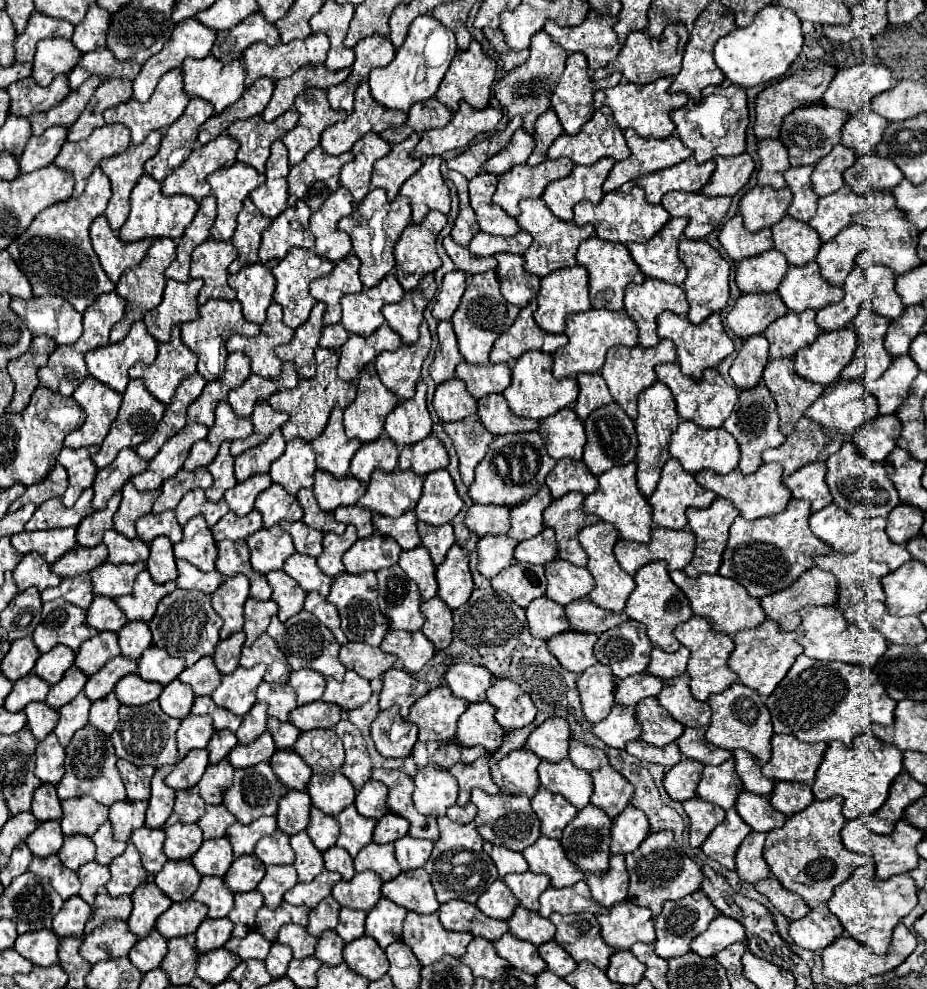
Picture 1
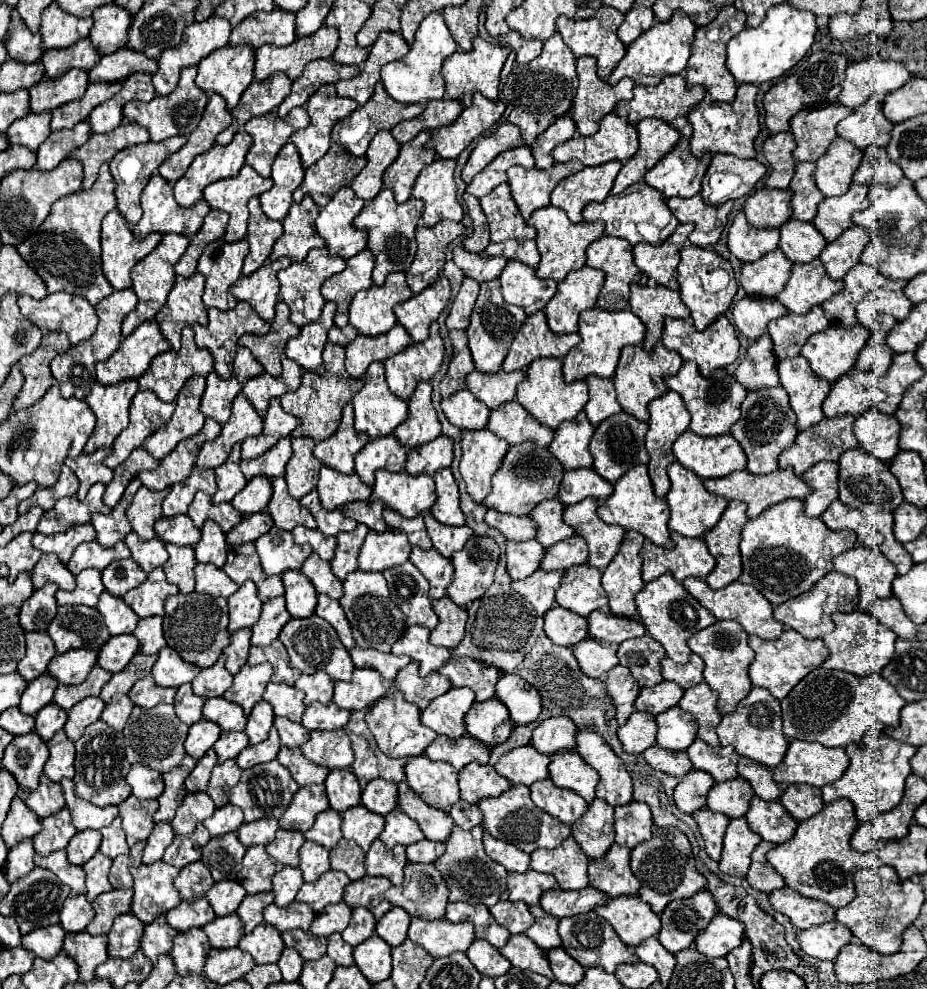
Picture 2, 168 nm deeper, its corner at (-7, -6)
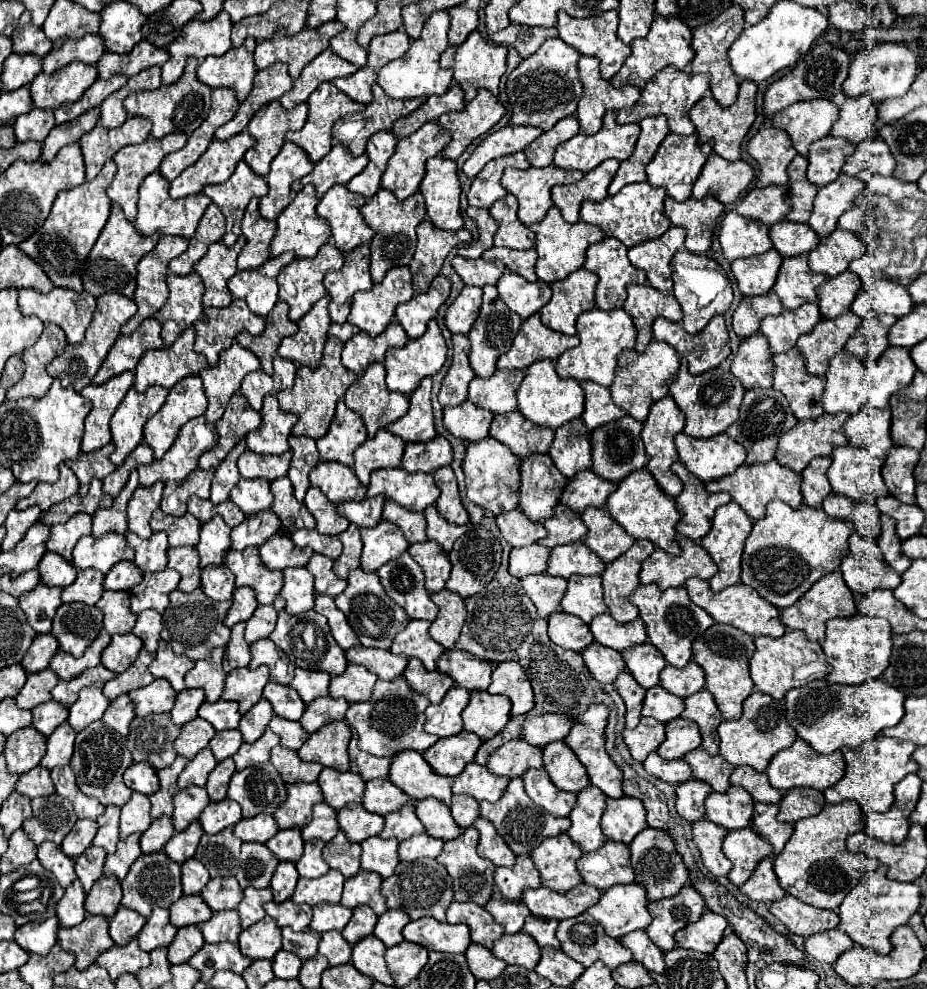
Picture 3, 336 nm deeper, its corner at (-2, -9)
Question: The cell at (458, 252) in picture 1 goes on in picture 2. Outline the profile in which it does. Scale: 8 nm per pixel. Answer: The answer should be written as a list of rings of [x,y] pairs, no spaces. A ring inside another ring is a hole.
[[[457,246],[453,250],[453,262],[463,270],[463,274],[467,278],[473,278],[477,282],[487,282],[487,280],[495,280],[501,276],[507,258],[503,256],[491,256],[491,258],[481,258],[479,254],[471,254],[467,250],[463,250],[461,246]]]

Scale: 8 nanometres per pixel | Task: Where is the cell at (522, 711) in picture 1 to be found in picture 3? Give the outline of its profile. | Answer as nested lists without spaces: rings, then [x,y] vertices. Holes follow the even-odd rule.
[[[502,661],[496,665],[496,669],[492,671],[492,683],[488,691],[506,695],[512,701],[512,717],[524,715],[534,707],[532,685],[524,669],[516,661]]]

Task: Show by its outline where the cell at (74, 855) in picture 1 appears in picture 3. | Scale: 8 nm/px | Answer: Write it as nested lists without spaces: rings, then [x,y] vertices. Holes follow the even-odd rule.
[[[80,819],[76,821],[74,825],[74,831],[70,831],[70,835],[66,835],[66,839],[62,841],[62,851],[68,855],[68,857],[78,857],[82,855],[90,845],[92,845],[92,839],[96,837],[96,821],[92,819]]]

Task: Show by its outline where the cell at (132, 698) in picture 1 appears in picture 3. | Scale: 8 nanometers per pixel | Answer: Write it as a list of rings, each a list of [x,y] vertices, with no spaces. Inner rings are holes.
[[[154,679],[148,687],[128,693],[136,703],[136,715],[144,717],[150,713],[166,713],[174,707],[176,691],[170,687],[168,679]]]

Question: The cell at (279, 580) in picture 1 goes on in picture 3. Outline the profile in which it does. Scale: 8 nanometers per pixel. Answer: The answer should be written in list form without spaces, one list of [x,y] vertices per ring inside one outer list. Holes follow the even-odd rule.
[[[286,569],[284,571],[284,587],[280,591],[286,601],[286,611],[290,615],[304,613],[314,607],[314,577],[308,569]]]

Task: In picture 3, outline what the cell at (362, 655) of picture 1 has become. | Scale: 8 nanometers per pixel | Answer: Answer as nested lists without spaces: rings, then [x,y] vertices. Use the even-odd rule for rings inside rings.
[[[362,645],[348,649],[346,659],[350,663],[364,665],[368,671],[378,675],[380,679],[400,677],[408,663],[406,655],[394,655],[388,649],[372,649],[372,647],[362,647]]]

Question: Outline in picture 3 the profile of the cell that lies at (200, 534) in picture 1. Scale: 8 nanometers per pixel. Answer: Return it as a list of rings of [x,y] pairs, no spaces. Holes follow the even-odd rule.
[[[214,515],[210,521],[202,523],[200,541],[196,545],[200,555],[200,567],[222,565],[226,551],[230,551],[230,527],[224,523],[220,515]]]

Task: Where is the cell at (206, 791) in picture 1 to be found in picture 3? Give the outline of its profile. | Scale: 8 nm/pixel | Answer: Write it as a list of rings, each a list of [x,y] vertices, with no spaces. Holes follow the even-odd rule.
[[[224,759],[216,765],[216,769],[210,773],[208,783],[206,783],[206,791],[212,801],[222,801],[226,797],[228,783],[230,783],[232,775],[234,775],[234,761],[232,759]]]

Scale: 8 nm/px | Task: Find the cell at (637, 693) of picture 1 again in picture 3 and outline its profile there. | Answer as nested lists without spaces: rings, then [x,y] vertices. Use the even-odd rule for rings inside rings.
[[[660,685],[648,689],[644,707],[642,707],[644,717],[654,717],[660,723],[668,723],[668,721],[676,719],[682,711],[684,711],[684,699],[680,699],[672,693],[666,693],[664,687],[660,687]]]

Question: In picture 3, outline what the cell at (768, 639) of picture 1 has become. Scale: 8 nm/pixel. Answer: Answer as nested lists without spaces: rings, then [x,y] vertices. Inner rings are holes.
[[[786,631],[782,637],[758,637],[756,653],[750,659],[750,675],[758,691],[782,699],[790,689],[802,687],[814,679],[826,679],[830,665],[826,663],[824,651],[818,641],[810,641],[802,631]]]

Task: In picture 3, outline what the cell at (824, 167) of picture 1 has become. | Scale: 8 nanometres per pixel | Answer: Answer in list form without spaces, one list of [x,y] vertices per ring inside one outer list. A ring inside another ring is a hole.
[[[826,135],[818,141],[814,141],[808,149],[808,181],[822,187],[826,183],[832,183],[838,175],[842,165],[846,163],[846,157],[854,153],[854,145],[848,139],[838,139],[832,135]]]

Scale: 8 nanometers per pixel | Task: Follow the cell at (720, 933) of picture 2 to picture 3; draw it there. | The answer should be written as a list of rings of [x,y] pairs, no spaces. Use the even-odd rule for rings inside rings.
[[[706,909],[702,919],[698,919],[698,923],[678,931],[678,935],[674,935],[674,941],[678,947],[684,947],[684,949],[712,953],[716,949],[716,945],[720,943],[720,939],[724,937],[726,927],[728,927],[728,921],[722,915]]]

